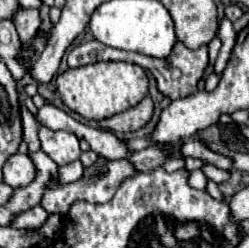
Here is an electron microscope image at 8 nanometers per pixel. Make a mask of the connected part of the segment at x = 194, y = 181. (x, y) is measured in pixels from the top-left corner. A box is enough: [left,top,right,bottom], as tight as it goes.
[188,170,208,190]

